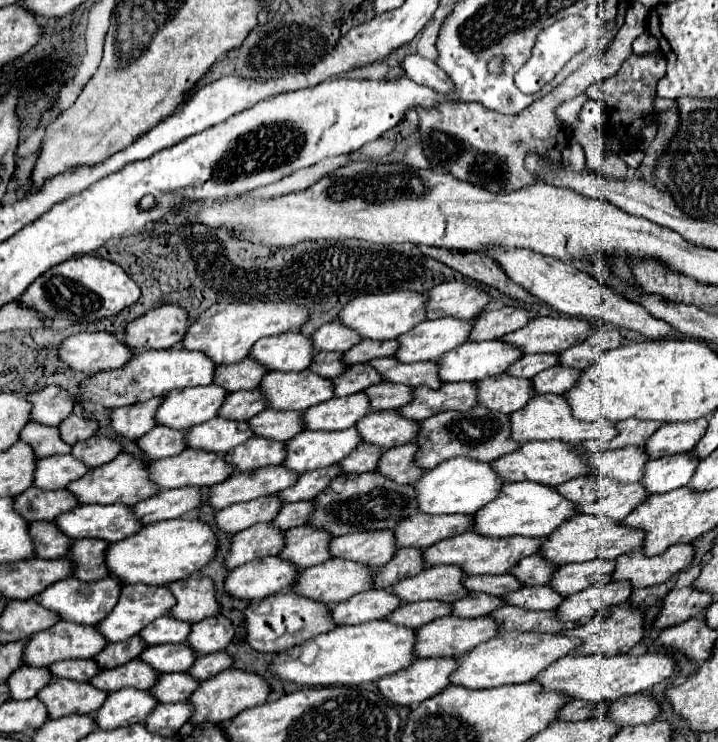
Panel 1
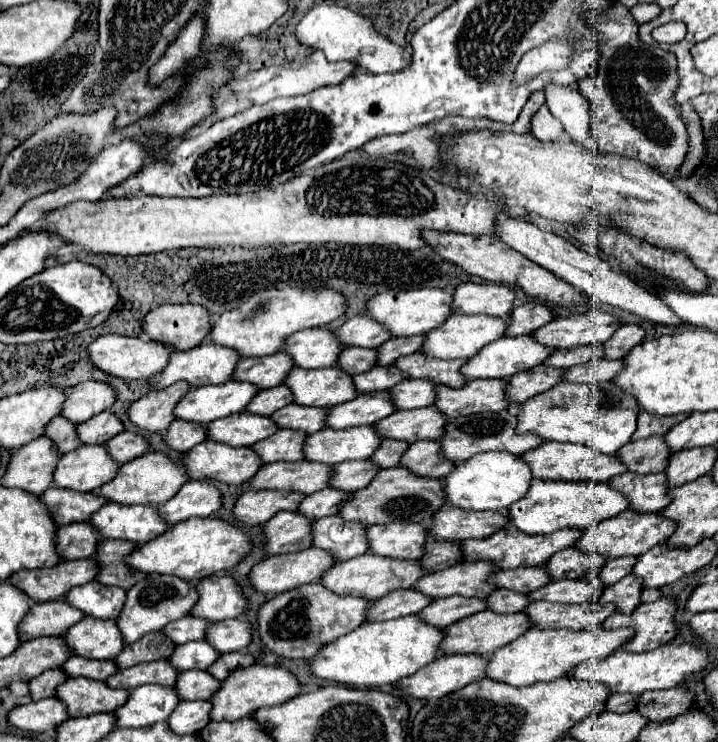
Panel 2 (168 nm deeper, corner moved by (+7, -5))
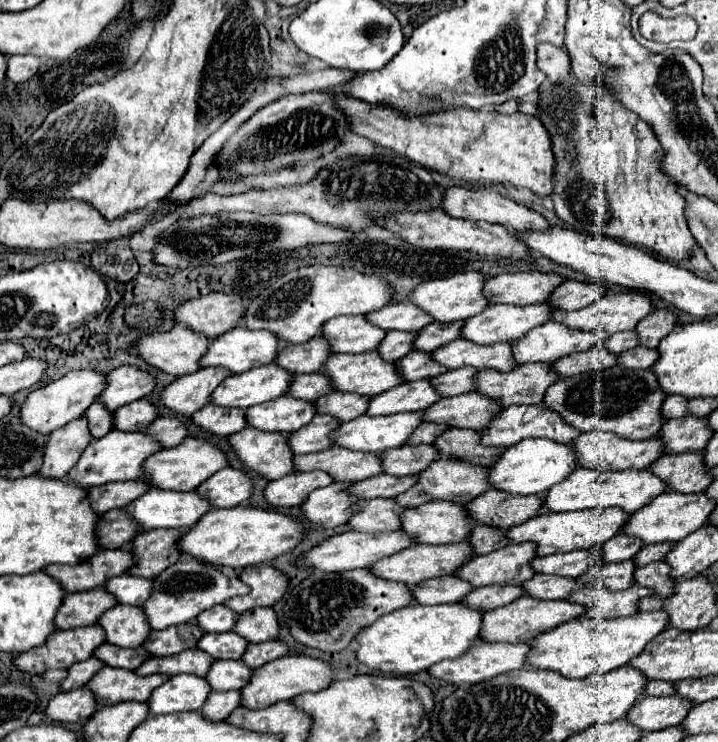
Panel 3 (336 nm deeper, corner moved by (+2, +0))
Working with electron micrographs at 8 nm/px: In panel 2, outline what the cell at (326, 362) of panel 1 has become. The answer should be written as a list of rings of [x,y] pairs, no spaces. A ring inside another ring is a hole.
[[[347,348],[337,362],[339,368],[351,372],[353,376],[359,372],[367,372],[377,366],[377,350],[375,348]]]

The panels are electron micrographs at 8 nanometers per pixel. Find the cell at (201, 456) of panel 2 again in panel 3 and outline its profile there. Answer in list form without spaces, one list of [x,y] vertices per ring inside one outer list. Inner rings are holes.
[[[246,427],[228,437],[230,447],[238,455],[240,463],[264,477],[266,481],[280,479],[292,473],[292,451],[286,445],[284,433],[264,433]]]

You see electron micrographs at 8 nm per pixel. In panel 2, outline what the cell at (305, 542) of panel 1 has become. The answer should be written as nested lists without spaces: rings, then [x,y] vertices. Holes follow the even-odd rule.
[[[341,516],[319,518],[313,524],[313,546],[333,552],[339,562],[355,558],[369,550],[367,526],[343,520]]]

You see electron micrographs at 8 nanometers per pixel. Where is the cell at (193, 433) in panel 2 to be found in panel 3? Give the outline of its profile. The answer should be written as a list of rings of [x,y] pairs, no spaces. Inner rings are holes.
[[[212,403],[202,407],[200,411],[196,411],[192,415],[192,423],[198,425],[202,431],[208,431],[208,433],[220,435],[220,437],[228,437],[246,427],[242,409],[224,409],[224,407],[216,407]]]

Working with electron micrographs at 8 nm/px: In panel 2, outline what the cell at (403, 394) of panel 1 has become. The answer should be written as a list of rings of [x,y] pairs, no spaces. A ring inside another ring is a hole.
[[[405,380],[389,392],[395,392],[395,404],[399,404],[401,410],[421,408],[435,404],[437,384],[431,380]]]

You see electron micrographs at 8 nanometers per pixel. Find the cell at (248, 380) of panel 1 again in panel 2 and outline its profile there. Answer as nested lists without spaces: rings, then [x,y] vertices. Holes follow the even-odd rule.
[[[285,352],[261,356],[261,358],[243,358],[235,370],[235,380],[249,380],[259,384],[259,388],[275,388],[283,384],[287,374],[295,368],[293,358]]]

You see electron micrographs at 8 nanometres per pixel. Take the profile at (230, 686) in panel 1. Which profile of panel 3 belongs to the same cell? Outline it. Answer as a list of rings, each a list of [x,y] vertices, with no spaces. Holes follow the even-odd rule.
[[[286,655],[286,657],[274,659],[272,663],[266,663],[264,667],[254,669],[252,679],[240,689],[242,693],[240,705],[246,709],[264,709],[268,705],[294,699],[296,695],[302,695],[308,691],[326,689],[330,681],[332,681],[332,667],[326,661],[304,657],[304,655]]]

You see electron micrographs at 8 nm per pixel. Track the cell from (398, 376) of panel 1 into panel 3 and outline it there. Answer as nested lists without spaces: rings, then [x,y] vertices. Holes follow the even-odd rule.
[[[454,339],[436,351],[430,353],[432,361],[448,367],[458,369],[464,365],[482,369],[496,369],[496,371],[510,371],[516,367],[512,361],[512,349],[508,343],[494,343],[494,345],[476,345],[466,339]]]

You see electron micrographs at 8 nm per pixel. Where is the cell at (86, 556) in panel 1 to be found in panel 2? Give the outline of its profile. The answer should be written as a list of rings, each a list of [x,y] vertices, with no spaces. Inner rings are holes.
[[[103,540],[99,544],[99,552],[95,556],[99,562],[97,582],[107,584],[107,586],[121,586],[121,588],[129,590],[131,586],[135,586],[137,582],[147,578],[145,572],[137,572],[137,570],[129,568],[125,562],[125,558],[135,548],[139,548],[139,546],[129,540]]]

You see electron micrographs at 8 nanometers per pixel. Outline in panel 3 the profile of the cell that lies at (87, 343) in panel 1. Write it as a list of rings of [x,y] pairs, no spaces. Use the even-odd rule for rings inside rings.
[[[174,325],[168,333],[150,333],[132,343],[132,351],[142,361],[174,377],[194,373],[206,347],[208,339],[204,335],[180,325]]]

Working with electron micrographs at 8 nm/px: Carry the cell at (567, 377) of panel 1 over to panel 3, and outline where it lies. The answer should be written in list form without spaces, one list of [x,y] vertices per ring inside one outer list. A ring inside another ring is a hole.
[[[634,347],[618,354],[617,365],[625,369],[648,369],[658,359],[654,349]]]

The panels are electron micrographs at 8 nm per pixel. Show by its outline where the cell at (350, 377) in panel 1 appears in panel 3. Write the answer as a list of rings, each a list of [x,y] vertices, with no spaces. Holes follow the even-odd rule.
[[[412,351],[412,355],[404,355],[404,359],[396,361],[396,369],[404,381],[430,379],[448,371],[446,367],[434,363],[430,359],[430,353],[422,353],[422,351]]]

